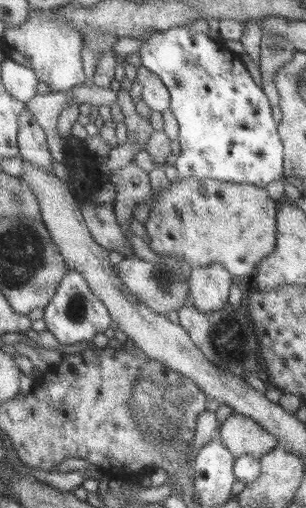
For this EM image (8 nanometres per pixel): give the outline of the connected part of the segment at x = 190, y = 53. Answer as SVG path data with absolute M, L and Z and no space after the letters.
M174 27L165 31L154 31L139 50L141 66L150 70L166 85L171 96L170 110L179 124L178 142L181 154L176 160L177 179L214 179L236 184L251 184L265 188L274 180L283 180L282 142L276 132L275 116L272 116L269 98L262 88L250 78L250 72L238 54L210 40L206 33L188 27Z

